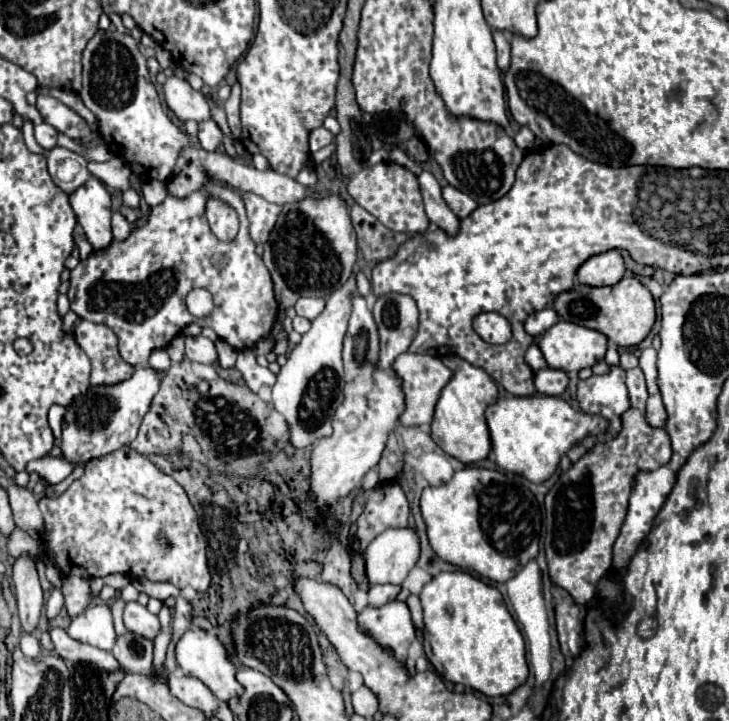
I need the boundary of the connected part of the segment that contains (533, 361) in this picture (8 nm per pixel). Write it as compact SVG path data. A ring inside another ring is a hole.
M537 344L529 346L529 350L525 354L525 362L531 366L533 372L537 372L537 370L541 370L541 368L547 366L547 362L545 362L545 358L543 358L543 354L541 354L541 350L539 350Z

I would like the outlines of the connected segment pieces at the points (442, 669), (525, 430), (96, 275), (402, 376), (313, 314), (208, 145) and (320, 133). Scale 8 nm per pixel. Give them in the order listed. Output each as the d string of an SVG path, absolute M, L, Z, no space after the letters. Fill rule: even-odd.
M441 572L433 576L431 582L423 586L419 592L423 606L423 644L429 662L435 666L437 674L445 680L469 686L473 690L483 692L485 696L505 696L511 694L517 686L527 680L527 656L525 656L525 640L511 618L501 592L495 586L481 582L479 578L467 572Z
M509 396L499 398L485 410L491 432L491 450L499 468L521 474L523 478L541 484L559 466L561 456L587 434L605 432L607 422L601 416L583 414L571 408L565 400L553 396Z
M211 178L203 184L203 188L191 192L185 198L175 198L173 194L167 194L167 198L151 210L145 226L135 228L129 234L129 238L121 242L113 240L107 248L93 250L85 262L79 262L77 268L71 270L69 282L71 286L69 286L67 296L71 302L71 310L81 320L109 326L117 336L121 358L131 366L145 366L149 360L149 354L155 348L165 348L191 322L213 328L217 336L225 340L227 344L231 344L235 350L253 348L261 338L269 336L277 320L277 312L279 312L275 296L273 296L271 274L265 268L261 256L255 250L255 242L251 242L251 236L249 236L249 220L245 214L241 194L235 188L223 182L211 180ZM207 194L219 196L221 200L229 202L235 210L239 210L241 228L235 240L221 242L211 232L207 218L205 218L205 196ZM193 288L205 288L213 296L215 308L205 318L195 318L185 306L185 296Z
M403 352L401 356L397 356L391 368L399 376L401 388L403 388L403 394L405 394L405 410L399 416L399 422L403 426L429 424L431 418L433 418L435 402L439 400L439 392L449 382L453 372L435 356L429 356L429 354L423 356L423 354L411 354L411 352Z
M303 296L299 298L299 302L295 304L295 310L299 316L305 316L309 320L317 318L325 308L325 300L323 298L313 298L313 296Z
M213 118L199 124L199 144L203 146L203 150L215 152L221 146L221 140L223 140L221 128L217 126L217 122Z
M323 126L313 130L311 136L309 136L309 146L311 146L311 152L317 152L319 148L323 146L329 146L333 142L333 134L329 130L325 130Z

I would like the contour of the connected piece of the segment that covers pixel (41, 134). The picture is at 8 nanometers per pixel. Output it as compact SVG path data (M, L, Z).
M37 124L35 126L35 140L37 140L37 144L47 152L47 150L51 150L51 148L55 148L57 146L57 130L51 126L51 124Z

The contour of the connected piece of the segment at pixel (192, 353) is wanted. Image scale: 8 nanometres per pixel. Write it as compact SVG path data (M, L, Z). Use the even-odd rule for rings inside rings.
M185 336L185 356L193 362L201 364L213 364L217 360L215 346L205 336Z

